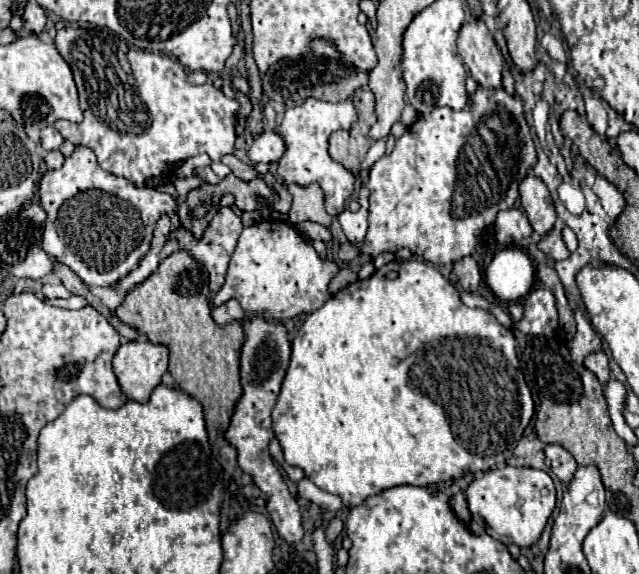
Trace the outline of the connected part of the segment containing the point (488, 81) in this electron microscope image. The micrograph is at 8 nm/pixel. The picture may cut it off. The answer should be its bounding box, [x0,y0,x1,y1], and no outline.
[458,17,502,87]

